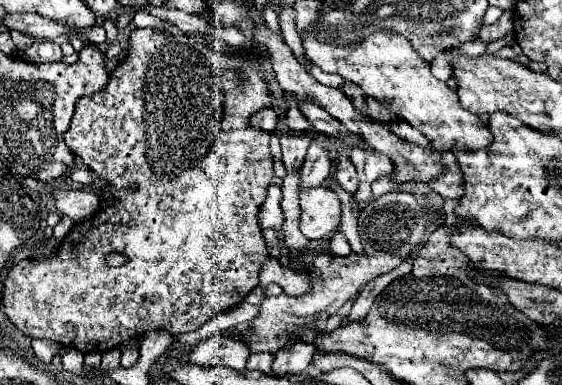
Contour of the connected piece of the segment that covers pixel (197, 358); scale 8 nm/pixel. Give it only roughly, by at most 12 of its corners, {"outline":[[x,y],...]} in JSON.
{"outline":[[209,337],[187,363],[245,369],[249,347],[239,339]]}

